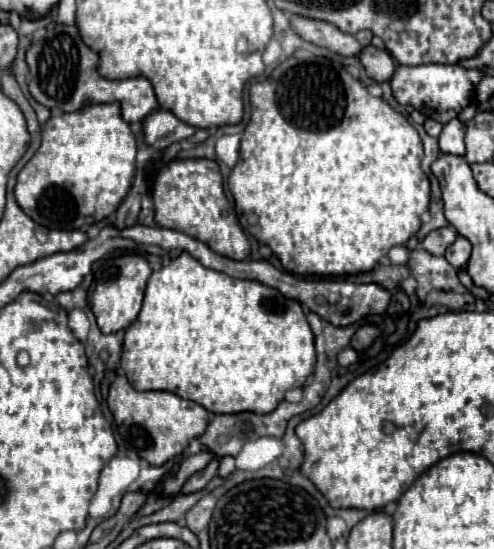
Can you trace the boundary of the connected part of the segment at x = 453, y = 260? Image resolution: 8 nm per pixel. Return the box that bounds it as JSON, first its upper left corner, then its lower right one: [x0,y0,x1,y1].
[445,236,471,268]

